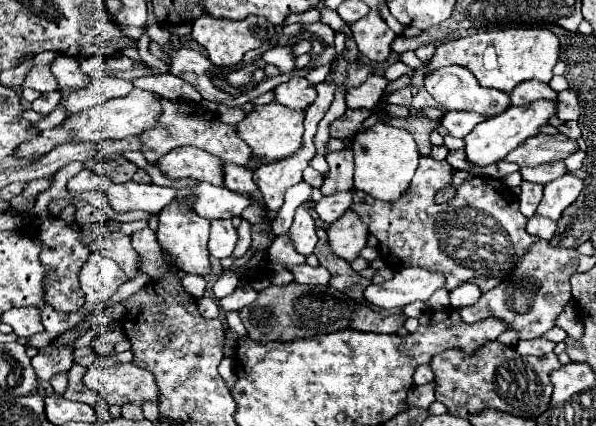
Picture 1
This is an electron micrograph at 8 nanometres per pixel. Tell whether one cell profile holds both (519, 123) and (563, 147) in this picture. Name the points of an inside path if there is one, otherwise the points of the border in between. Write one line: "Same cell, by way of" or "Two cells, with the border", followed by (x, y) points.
Two cells, with the border (504, 160), (509, 152), (520, 147), (521, 144), (525, 143), (525, 140), (532, 139), (533, 136), (537, 136), (542, 131)

